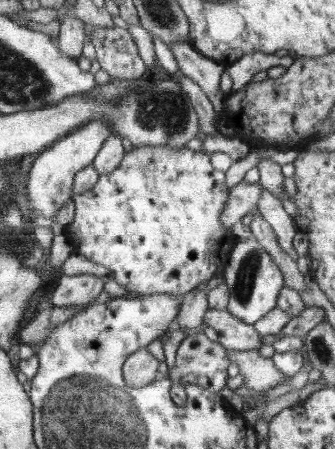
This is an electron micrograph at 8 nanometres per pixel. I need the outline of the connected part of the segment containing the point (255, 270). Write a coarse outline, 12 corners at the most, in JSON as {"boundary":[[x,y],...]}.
{"boundary":[[254,234],[221,275],[228,312],[253,325],[278,307],[286,278]]}

